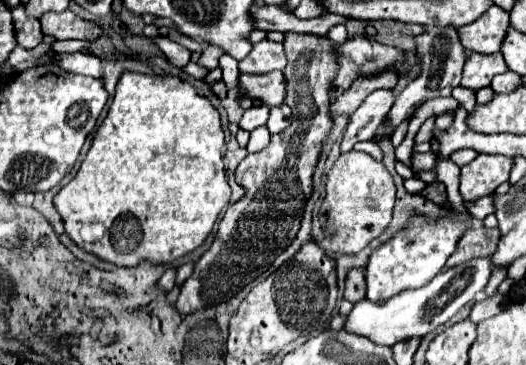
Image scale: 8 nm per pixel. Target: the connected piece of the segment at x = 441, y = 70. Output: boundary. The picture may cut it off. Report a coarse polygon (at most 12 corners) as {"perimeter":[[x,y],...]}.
{"perimeter":[[455,26],[417,34],[419,76],[389,112],[401,124],[461,82],[465,48]]}

